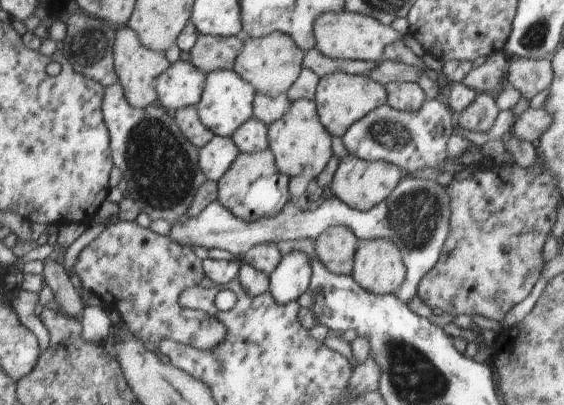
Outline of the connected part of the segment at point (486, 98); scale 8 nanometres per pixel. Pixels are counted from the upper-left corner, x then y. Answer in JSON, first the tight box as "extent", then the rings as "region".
{"extent":[457,92,497,132],"region":[[[478,92],[473,101],[457,114],[458,127],[469,131],[486,132],[497,113],[495,97],[488,92]]]}

